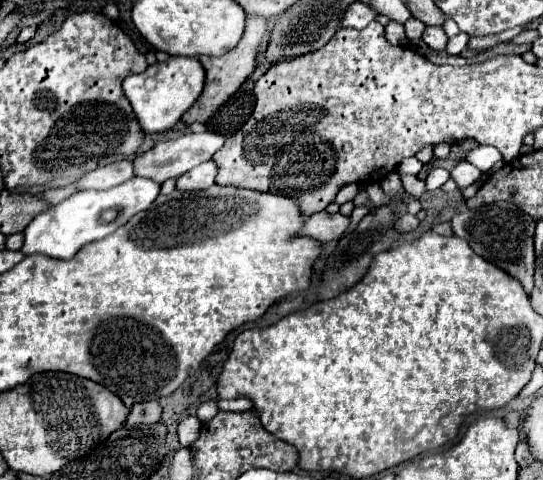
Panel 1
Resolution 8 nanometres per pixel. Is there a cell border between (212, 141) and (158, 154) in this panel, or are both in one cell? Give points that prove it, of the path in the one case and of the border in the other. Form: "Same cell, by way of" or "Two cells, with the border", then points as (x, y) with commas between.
Same cell, by way of (174, 149)

